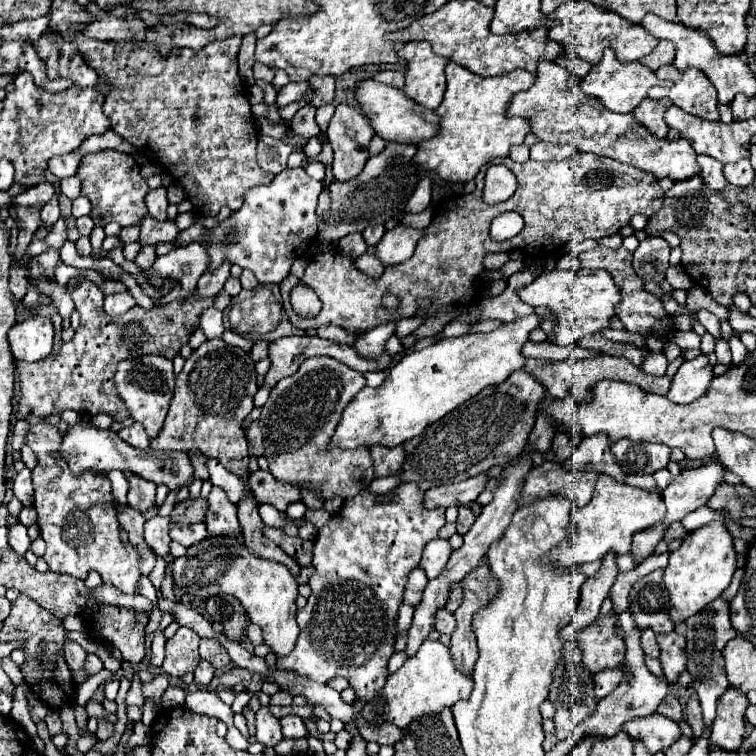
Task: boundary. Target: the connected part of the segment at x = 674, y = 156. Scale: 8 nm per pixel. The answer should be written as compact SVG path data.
M554 61L538 63L536 83L528 91L520 91L512 97L508 115L526 117L532 125L532 133L548 143L570 143L576 151L592 151L606 155L620 163L634 165L638 169L650 171L654 177L670 177L672 181L690 179L700 173L696 163L696 151L690 145L692 141L680 137L676 141L658 139L652 135L634 115L614 115L602 107L600 99L584 95L578 87L580 81L574 81L574 87L568 89L568 79L572 77L566 67Z

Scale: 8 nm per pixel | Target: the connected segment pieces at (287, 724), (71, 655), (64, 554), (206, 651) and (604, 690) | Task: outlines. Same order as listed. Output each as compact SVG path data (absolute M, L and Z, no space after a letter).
M286 715L280 719L282 723L282 735L284 737L292 737L292 739L300 739L308 735L308 729L304 725L304 719L298 715Z
M66 639L64 643L64 659L70 667L70 671L76 675L76 673L82 673L82 665L84 665L84 659L86 659L86 651L72 639Z
M32 425L30 433L26 435L26 445L38 457L38 465L32 471L34 509L38 511L40 535L46 541L46 553L42 555L42 559L48 563L50 571L86 579L94 569L102 575L104 583L112 583L122 593L134 595L142 577L142 557L136 545L132 545L130 541L120 541L120 523L112 509L112 501L108 499L108 477L92 473L74 475L68 467L68 461L58 453L58 449L62 447L62 435L56 425Z
M202 637L200 639L200 657L210 661L216 669L226 669L226 665L230 663L230 657L228 657L228 651L222 647L222 643L218 639L208 639L208 637Z
M610 669L610 671L600 671L596 677L594 677L594 693L596 693L596 699L602 699L604 695L608 695L622 679L622 671L620 669Z

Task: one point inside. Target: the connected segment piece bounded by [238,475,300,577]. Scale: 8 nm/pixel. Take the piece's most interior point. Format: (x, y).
(251, 523)

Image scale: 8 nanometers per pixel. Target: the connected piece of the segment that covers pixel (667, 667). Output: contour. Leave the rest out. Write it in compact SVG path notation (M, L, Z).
M678 631L672 633L660 633L658 635L658 647L660 647L660 663L664 669L664 675L668 683L674 683L676 677L686 669L686 639Z

